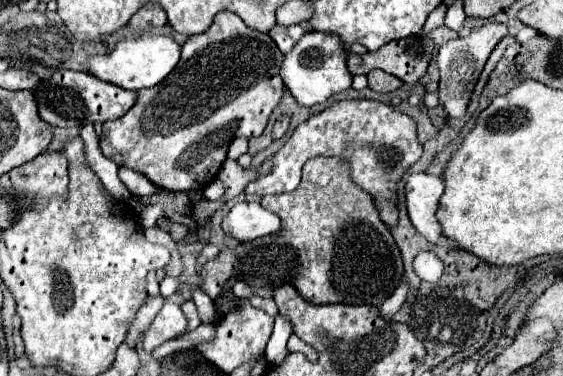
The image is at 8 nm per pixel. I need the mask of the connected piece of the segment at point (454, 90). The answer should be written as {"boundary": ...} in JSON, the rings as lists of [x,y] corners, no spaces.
{"boundary":[[[492,21],[488,25],[482,25],[482,27],[476,27],[470,35],[466,37],[458,37],[454,41],[448,41],[446,45],[440,47],[438,51],[438,67],[440,67],[440,89],[438,89],[438,95],[440,95],[440,103],[446,111],[446,115],[450,119],[460,119],[466,115],[466,107],[470,103],[470,97],[472,97],[472,91],[476,87],[476,81],[492,53],[492,49],[500,43],[500,39],[506,37],[506,25],[504,23],[498,23],[498,21]]]}

